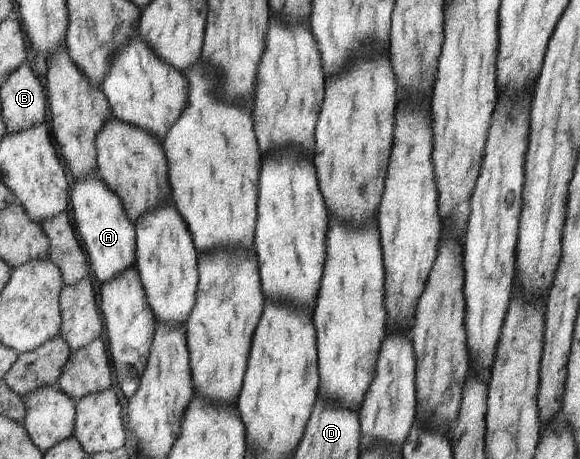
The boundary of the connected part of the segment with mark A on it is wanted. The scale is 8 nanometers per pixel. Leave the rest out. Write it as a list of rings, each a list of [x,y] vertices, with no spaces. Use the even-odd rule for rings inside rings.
[[[95,175],[75,181],[72,200],[71,212],[85,242],[85,249],[88,249],[98,285],[108,284],[126,270],[137,267],[136,226],[129,219],[124,202],[101,177]]]

